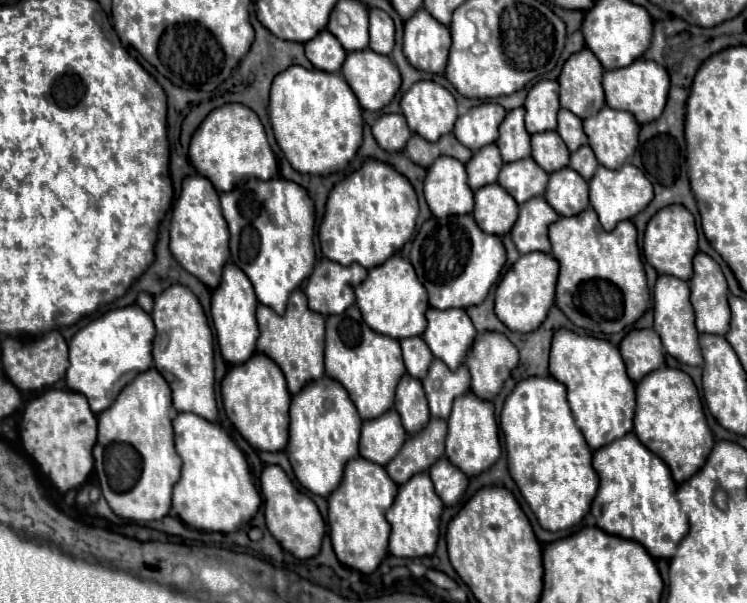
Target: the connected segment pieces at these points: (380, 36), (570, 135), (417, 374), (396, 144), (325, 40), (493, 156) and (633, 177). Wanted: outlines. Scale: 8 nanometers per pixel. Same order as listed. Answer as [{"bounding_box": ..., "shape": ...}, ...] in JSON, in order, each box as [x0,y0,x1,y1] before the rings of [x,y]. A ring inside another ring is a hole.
[{"bounding_box":[369,9,395,55],"shape":[[[371,9],[369,11],[369,49],[381,55],[391,55],[393,45],[395,45],[393,19],[381,9]]]},{"bounding_box":[557,109,587,151],"shape":[[[559,109],[557,119],[559,119],[557,133],[561,135],[561,139],[565,141],[565,145],[569,147],[569,151],[577,151],[579,147],[587,145],[587,135],[585,135],[581,119],[577,115],[573,115],[567,109]]]},{"bounding_box":[399,337,433,379],"shape":[[[407,337],[407,339],[401,339],[399,343],[403,349],[407,373],[413,375],[415,379],[425,379],[425,371],[433,361],[433,353],[425,345],[425,341],[421,337]]]},{"bounding_box":[373,113,411,153],"shape":[[[391,113],[391,115],[381,115],[373,127],[373,137],[379,143],[381,149],[389,151],[389,153],[397,153],[403,151],[405,143],[409,141],[411,129],[405,123],[405,117],[401,113]]]},{"bounding_box":[305,29,347,73],"shape":[[[325,29],[317,37],[313,37],[309,43],[305,43],[305,55],[315,69],[337,73],[347,53],[341,47],[341,43],[337,43],[337,39]]]},{"bounding_box":[465,145,503,191],"shape":[[[487,145],[487,147],[479,149],[465,167],[467,167],[467,175],[469,175],[469,187],[473,191],[477,191],[479,187],[485,187],[485,185],[497,181],[497,175],[503,167],[503,159],[499,155],[497,145]]]},{"bounding_box":[589,165,653,231],"shape":[[[603,165],[597,167],[593,179],[589,181],[589,199],[591,199],[591,207],[597,211],[599,221],[603,225],[605,231],[613,231],[613,227],[619,221],[625,219],[633,219],[637,213],[641,213],[653,199],[653,185],[649,183],[649,179],[643,175],[641,169],[637,169],[635,165],[623,165],[617,171],[611,171]]]}]

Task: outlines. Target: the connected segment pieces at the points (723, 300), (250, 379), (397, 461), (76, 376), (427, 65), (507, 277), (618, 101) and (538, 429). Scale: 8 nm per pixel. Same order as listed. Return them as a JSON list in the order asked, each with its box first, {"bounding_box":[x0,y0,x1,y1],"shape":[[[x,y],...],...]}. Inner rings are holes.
[{"bounding_box":[689,253,729,335],"shape":[[[697,253],[693,257],[693,277],[689,281],[691,287],[691,305],[695,309],[695,327],[699,333],[713,333],[713,335],[725,335],[729,331],[729,289],[727,281],[723,277],[721,267],[705,253]]]},{"bounding_box":[221,353,291,451],"shape":[[[255,353],[249,361],[229,369],[221,383],[223,409],[243,439],[257,451],[283,451],[289,439],[289,403],[291,393],[287,391],[281,369],[261,353]]]},{"bounding_box":[385,419,445,485],"shape":[[[431,419],[423,431],[409,435],[401,451],[385,467],[389,477],[401,485],[405,479],[409,479],[409,475],[417,475],[417,471],[429,471],[429,467],[445,453],[445,431],[445,421]]]},{"bounding_box":[67,305,153,415],"shape":[[[139,305],[115,309],[91,321],[69,341],[67,387],[75,393],[85,395],[95,415],[105,411],[105,407],[109,407],[109,403],[117,399],[127,383],[131,383],[141,371],[153,367],[153,337],[153,319]]]},{"bounding_box":[403,9,449,75],"shape":[[[419,9],[409,21],[405,21],[403,53],[415,69],[443,75],[449,47],[449,29],[435,21],[425,9]]]},{"bounding_box":[495,253,559,333],"shape":[[[547,253],[521,255],[519,261],[501,277],[495,289],[495,315],[507,329],[515,333],[535,331],[547,317],[551,305],[555,303],[555,283],[557,283],[559,263]]]},{"bounding_box":[603,59,669,125],"shape":[[[637,59],[629,67],[605,71],[603,75],[603,89],[605,89],[605,101],[613,109],[623,109],[629,111],[639,125],[651,123],[657,119],[667,103],[667,91],[669,91],[669,75],[667,71],[657,65],[655,61],[645,61]]]},{"bounding_box":[501,377,599,531],"shape":[[[529,377],[519,381],[511,395],[505,399],[501,411],[501,429],[505,435],[509,473],[517,483],[523,499],[527,499],[539,525],[547,531],[561,531],[577,525],[589,513],[599,483],[597,473],[591,467],[591,449],[585,443],[583,433],[575,425],[575,419],[567,403],[565,387],[557,383],[553,377]]]}]

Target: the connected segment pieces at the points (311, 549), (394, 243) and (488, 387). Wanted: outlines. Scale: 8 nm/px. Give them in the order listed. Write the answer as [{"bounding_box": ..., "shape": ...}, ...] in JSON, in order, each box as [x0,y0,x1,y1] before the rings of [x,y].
[{"bounding_box":[259,465,325,559],"shape":[[[267,465],[259,479],[261,493],[265,499],[265,521],[269,533],[275,537],[275,541],[293,557],[297,559],[311,559],[319,553],[321,541],[325,535],[325,521],[317,509],[317,505],[301,493],[283,473],[277,465]]]},{"bounding_box":[319,159,419,269],"shape":[[[367,159],[357,173],[347,175],[347,179],[337,183],[329,193],[319,225],[321,251],[339,265],[359,263],[365,269],[377,267],[377,263],[385,263],[389,255],[401,251],[411,239],[417,213],[419,205],[411,183],[393,167]]]},{"bounding_box":[465,331,519,401],"shape":[[[491,331],[479,335],[465,361],[471,373],[473,395],[493,401],[517,361],[519,353],[505,335]]]}]

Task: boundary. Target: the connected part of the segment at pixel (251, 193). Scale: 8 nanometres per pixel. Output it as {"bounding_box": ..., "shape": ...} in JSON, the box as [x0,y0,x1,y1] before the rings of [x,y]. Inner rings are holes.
{"bounding_box":[221,177,313,315],"shape":[[[275,177],[271,181],[247,181],[229,193],[221,193],[221,209],[231,233],[231,261],[249,277],[259,303],[283,315],[291,291],[301,287],[313,271],[313,201],[297,183]]]}

